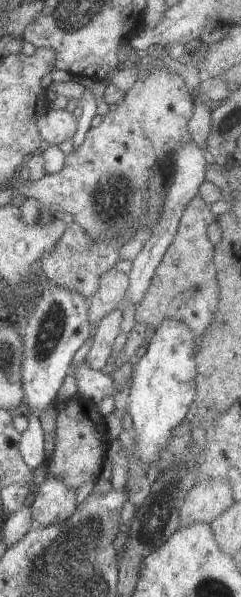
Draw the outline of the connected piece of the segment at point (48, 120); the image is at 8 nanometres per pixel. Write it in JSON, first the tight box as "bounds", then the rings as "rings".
{"bounds":[36,109,78,145],"rings":[[[50,109],[40,113],[36,120],[40,136],[50,145],[58,145],[67,138],[72,137],[78,130],[78,121],[66,110]]]}

